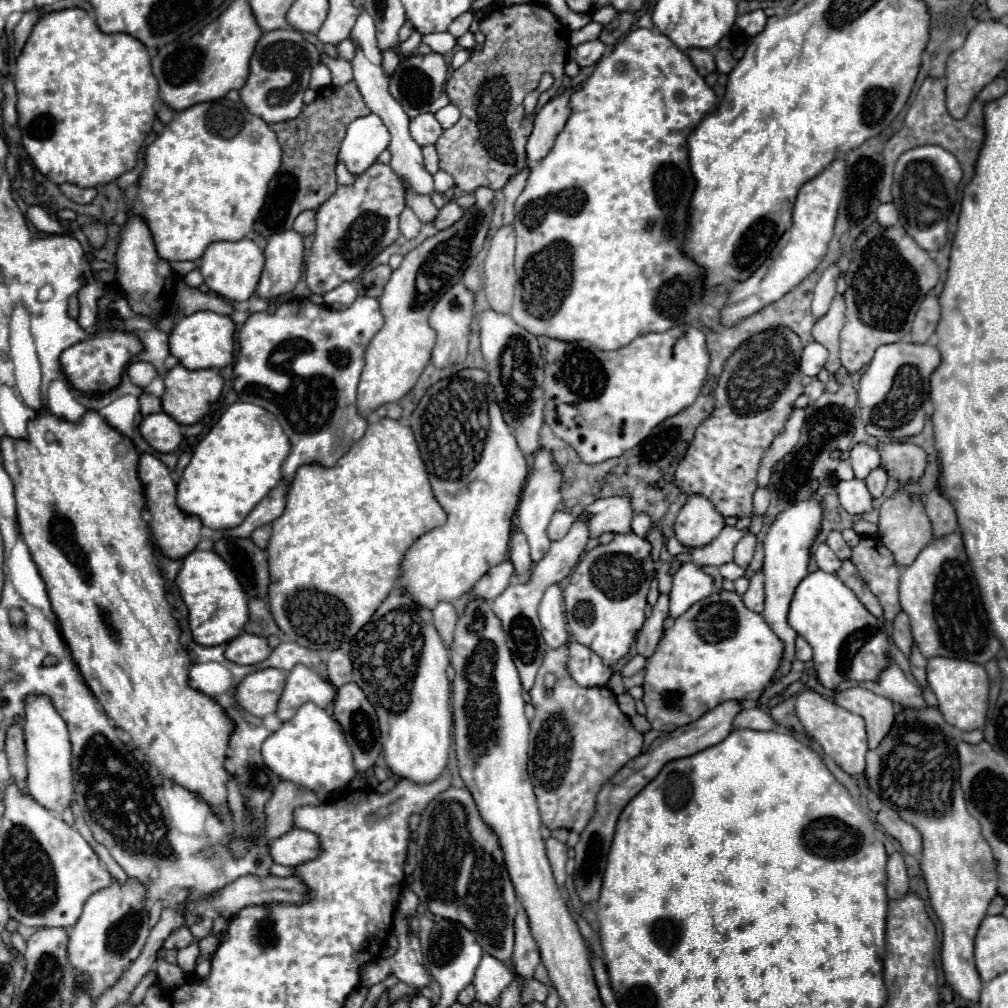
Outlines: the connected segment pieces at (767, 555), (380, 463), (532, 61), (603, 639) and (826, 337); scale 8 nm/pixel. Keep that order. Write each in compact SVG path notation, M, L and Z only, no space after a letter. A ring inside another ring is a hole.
M816 500L808 502L796 502L788 510L784 510L770 526L770 532L764 538L764 590L766 590L766 606L764 606L764 620L768 626L774 630L774 634L784 642L784 654L780 668L774 676L772 682L778 678L786 676L790 672L792 660L794 660L794 640L796 640L796 630L788 624L788 608L794 596L796 586L800 580L808 574L808 556L810 556L810 546L814 536L820 530L820 520L822 520L822 508Z
M380 418L380 420L372 422L372 424L368 424L366 434L348 448L348 452L336 462L336 466L326 468L326 466L322 466L318 462L304 464L304 466L298 468L298 472L296 472L296 476L294 476L294 480L290 484L288 498L286 498L286 510L284 510L284 514L280 518L276 518L272 522L272 536L270 536L268 548L266 548L268 568L270 568L268 602L270 602L270 612L274 616L274 622L278 624L278 628L282 630L282 634L288 640L292 640L292 642L296 642L296 644L300 644L304 648L312 648L312 650L334 650L334 648L340 648L340 646L334 646L334 642L336 644L350 642L358 634L358 630L372 618L376 608L388 598L390 590L398 584L398 578L400 578L400 572L402 572L402 560L404 560L406 550L422 534L430 532L436 526L442 526L444 522L446 522L446 512L444 512L444 508L438 504L438 500L432 494L424 462L420 458L416 440L412 436L412 428L402 424L400 420L392 420L392 418Z
M528 2L528 4L514 4L508 8L498 8L486 14L480 20L480 32L486 36L486 44L480 52L472 52L468 62L456 72L452 72L450 80L446 82L446 94L450 104L454 104L460 110L460 120L444 130L444 134L436 142L436 150L440 156L440 168L454 176L456 186L464 192L474 192L480 186L488 186L492 190L504 188L512 176L522 172L528 166L526 158L526 142L532 134L532 118L526 120L526 112L522 106L522 100L528 92L538 88L540 76L544 72L550 72L554 76L554 86L540 94L536 112L558 92L562 86L566 74L566 54L568 54L568 30L560 24L560 20L540 2Z
M632 530L628 534L614 534L612 542L598 544L594 550L582 556L582 560L578 562L576 570L570 576L570 584L564 590L566 618L568 618L568 626L572 630L574 640L592 648L606 664L616 664L618 660L628 656L630 646L634 644L636 632L644 624L646 596L650 590L652 578L656 576L656 562L650 558L650 550L652 550L652 544L646 538L636 536Z
M836 296L832 300L832 306L828 310L828 314L824 318L820 318L814 328L812 328L812 336L818 344L822 344L830 356L828 356L828 362L826 362L826 370L832 372L836 368L840 368L840 342L838 342L838 336L840 336L840 330L844 326L844 298L842 296Z

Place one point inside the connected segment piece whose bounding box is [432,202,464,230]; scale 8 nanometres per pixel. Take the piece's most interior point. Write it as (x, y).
(451, 212)

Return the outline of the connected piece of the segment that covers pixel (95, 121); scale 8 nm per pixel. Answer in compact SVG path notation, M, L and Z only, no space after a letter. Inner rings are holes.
M66 8L66 10L58 10L58 12L50 12L46 14L32 30L22 54L16 60L14 66L14 84L16 84L16 92L18 92L18 128L22 132L22 146L28 152L30 160L34 162L34 166L54 184L76 184L80 188L92 188L92 186L100 186L100 184L108 184L112 180L116 180L120 174L132 170L136 166L136 158L138 158L138 150L144 144L146 136L152 132L152 124L156 120L156 104L158 104L158 84L156 84L156 76L152 74L150 68L150 54L146 50L144 44L140 44L140 40L128 36L128 34L104 34L98 30L96 20L80 8Z

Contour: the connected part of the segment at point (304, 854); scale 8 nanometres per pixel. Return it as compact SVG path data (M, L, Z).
M294 828L292 832L270 842L270 856L282 866L300 866L320 856L320 838L314 832Z

